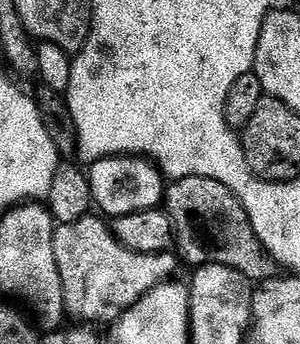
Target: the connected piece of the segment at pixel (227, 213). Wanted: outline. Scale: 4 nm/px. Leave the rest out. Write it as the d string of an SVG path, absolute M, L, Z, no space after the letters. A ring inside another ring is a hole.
M210 177L171 180L163 195L162 207L172 222L174 251L181 264L189 263L192 269L207 263L230 265L230 269L238 269L253 285L277 278L278 264L262 241L258 241L258 233L254 233L242 201L222 181Z

